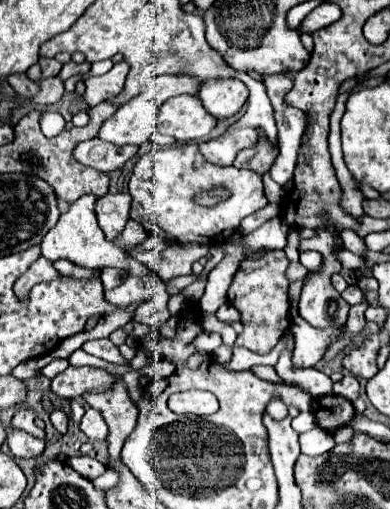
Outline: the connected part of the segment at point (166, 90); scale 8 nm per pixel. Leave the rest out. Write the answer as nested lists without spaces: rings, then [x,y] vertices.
[[[159,75],[159,77],[155,77],[135,99],[121,105],[119,111],[103,123],[103,127],[99,131],[99,139],[115,143],[115,145],[141,145],[141,143],[149,141],[157,129],[159,107],[171,97],[177,97],[183,93],[197,93],[199,85],[201,85],[201,81],[195,77],[189,77],[189,75]]]

